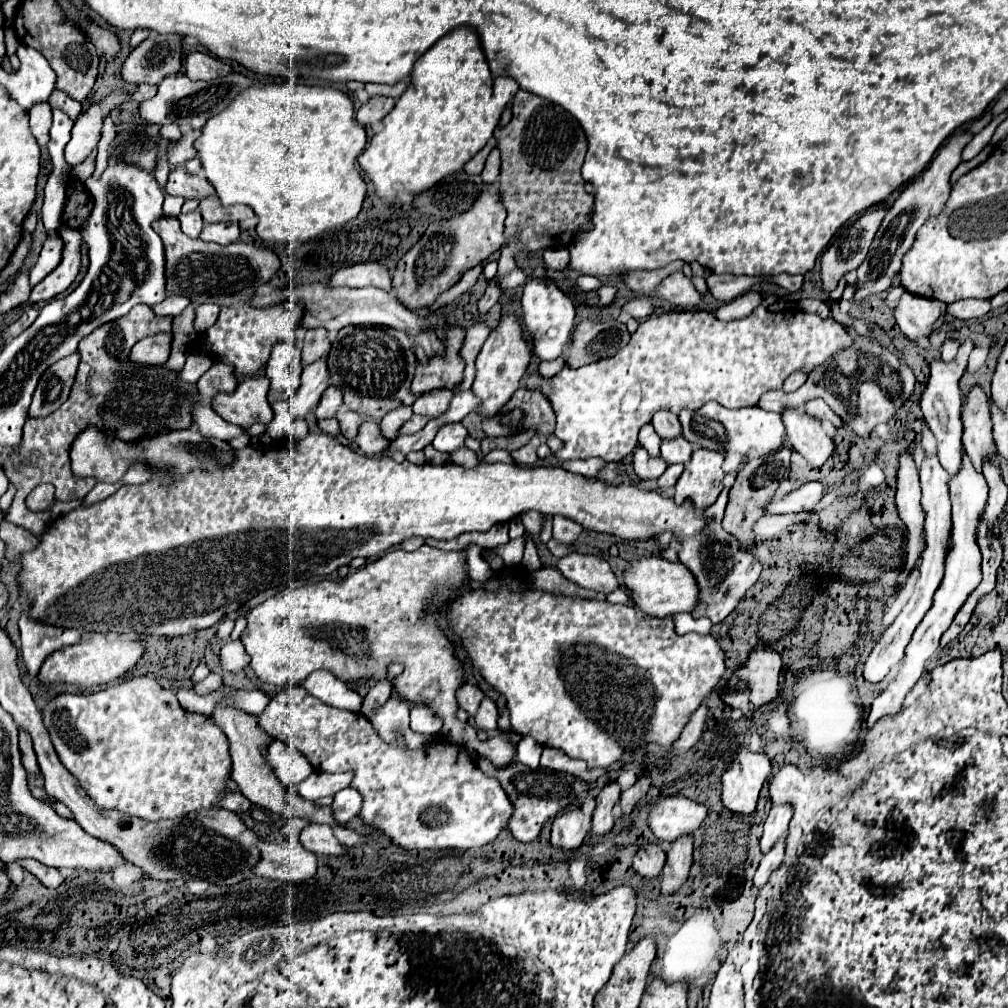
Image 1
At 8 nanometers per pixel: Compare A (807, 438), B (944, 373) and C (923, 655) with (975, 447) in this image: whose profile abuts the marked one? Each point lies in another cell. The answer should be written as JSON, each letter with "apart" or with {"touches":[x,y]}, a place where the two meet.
{"A":"apart","B":{"touches":[962,436]},"C":{"touches":[972,462]}}

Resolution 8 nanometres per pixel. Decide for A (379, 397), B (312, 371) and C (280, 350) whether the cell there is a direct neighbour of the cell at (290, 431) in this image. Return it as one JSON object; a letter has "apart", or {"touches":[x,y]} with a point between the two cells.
{"A":"apart","B":{"touches":[292,412]},"C":{"touches":[280,399]}}

